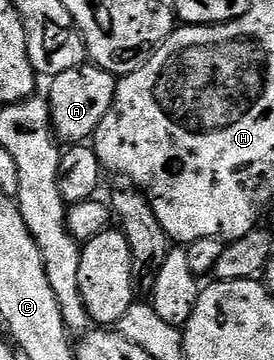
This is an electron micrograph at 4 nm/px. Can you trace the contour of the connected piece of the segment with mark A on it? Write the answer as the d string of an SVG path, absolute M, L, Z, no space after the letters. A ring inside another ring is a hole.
M85 64L79 66L78 68L70 68L70 72L62 72L57 76L57 78L51 79L50 85L52 86L46 91L46 97L48 100L48 112L50 117L52 117L52 132L56 135L57 139L64 144L84 144L89 141L95 135L98 124L102 124L102 116L106 116L106 112L110 112L110 104L114 104L114 92L116 91L116 84L118 78L117 75L112 74L108 70L103 70L101 66L95 64Z

